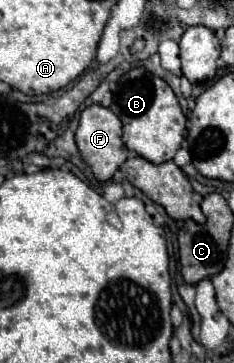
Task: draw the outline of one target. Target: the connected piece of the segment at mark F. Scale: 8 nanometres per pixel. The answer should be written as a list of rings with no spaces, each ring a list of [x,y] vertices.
[[[91,105],[81,111],[79,127],[75,131],[75,141],[83,161],[91,167],[93,175],[99,181],[111,179],[113,173],[119,169],[119,165],[129,157],[129,149],[121,141],[121,121],[111,109],[105,109],[103,105]]]

